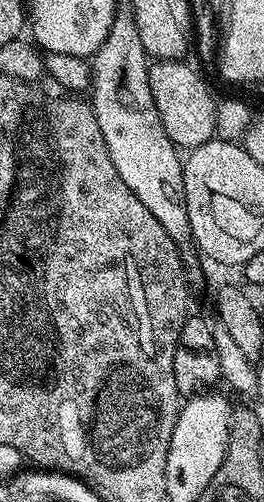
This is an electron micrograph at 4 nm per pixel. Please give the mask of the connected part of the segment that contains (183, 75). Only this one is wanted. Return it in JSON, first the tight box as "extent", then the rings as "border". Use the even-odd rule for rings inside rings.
{"extent":[149,60,218,151],"border":[[[154,60],[149,67],[149,82],[155,99],[155,107],[159,111],[159,119],[173,140],[174,145],[182,150],[190,151],[214,140],[215,115],[218,98],[213,97],[209,85],[184,60]]]}

